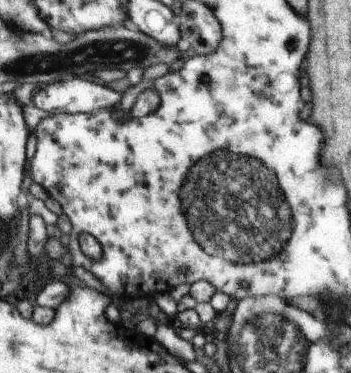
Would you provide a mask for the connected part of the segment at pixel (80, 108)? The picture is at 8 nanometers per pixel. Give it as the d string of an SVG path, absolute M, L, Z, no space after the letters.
M87 77L65 78L58 82L53 82L40 86L31 96L33 105L41 111L52 114L80 114L95 113L98 110L109 110L115 104L119 104L122 95L99 81L88 81Z

